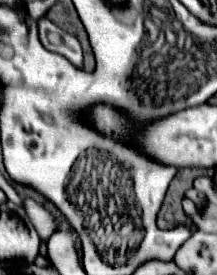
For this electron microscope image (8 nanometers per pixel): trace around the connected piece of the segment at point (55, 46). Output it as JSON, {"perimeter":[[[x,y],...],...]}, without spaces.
{"perimeter":[[[46,18],[38,20],[38,30],[40,30],[40,41],[46,49],[64,54],[78,68],[84,66],[82,48],[80,48],[80,42],[76,40],[76,36],[64,32],[62,28],[58,28],[56,24],[52,24]]]}

